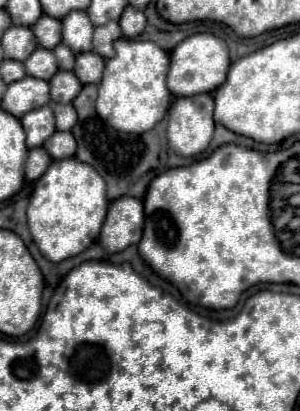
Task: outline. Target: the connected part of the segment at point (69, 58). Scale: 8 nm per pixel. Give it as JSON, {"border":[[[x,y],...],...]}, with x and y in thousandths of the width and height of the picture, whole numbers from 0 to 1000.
{"border":[[[200,105],[187,119],[180,119],[180,134],[187,134],[187,144],[193,144],[193,163],[200,168],[220,168],[220,173],[233,173],[240,163],[247,163],[247,124],[233,124],[233,114],[220,114],[213,105]]]}

